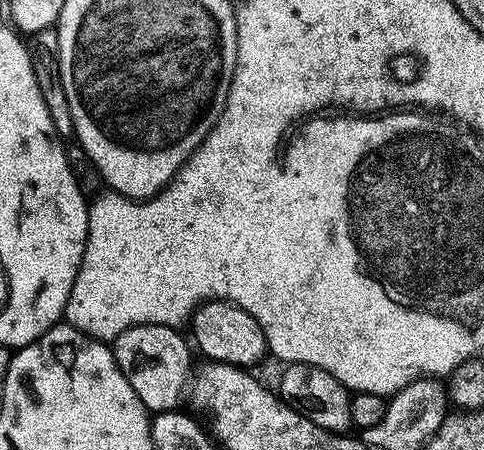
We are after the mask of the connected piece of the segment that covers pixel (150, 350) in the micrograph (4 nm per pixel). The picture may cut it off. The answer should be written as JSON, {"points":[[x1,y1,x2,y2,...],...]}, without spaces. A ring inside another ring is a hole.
{"points":[[131,326,126,328,111,343,110,349,122,376,130,380,130,388,138,392,142,404,149,412,163,412,165,410,175,410,181,404,180,393,185,393,186,381,190,376,190,366,188,370,188,346,184,343,184,338,180,335,179,329,170,326]]}

